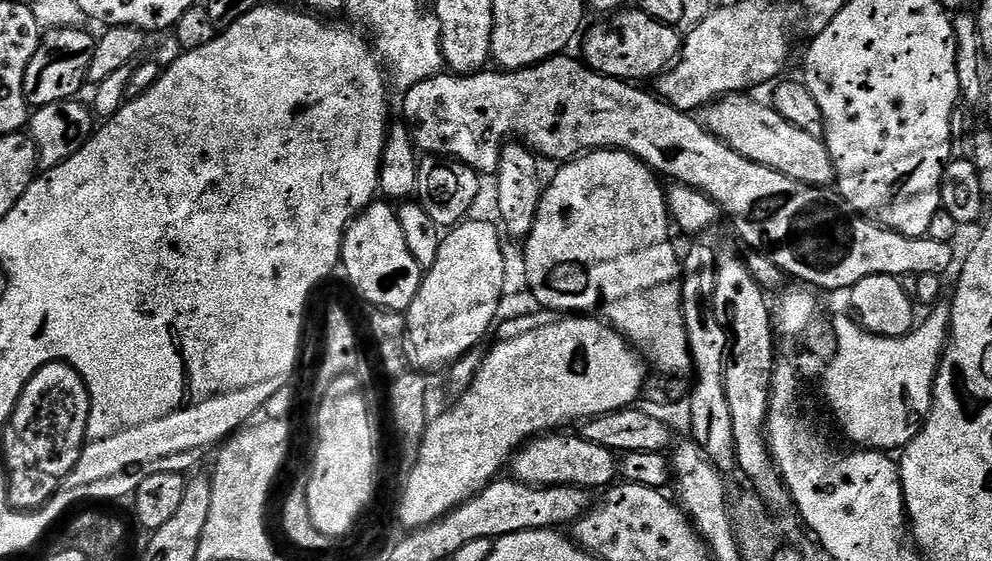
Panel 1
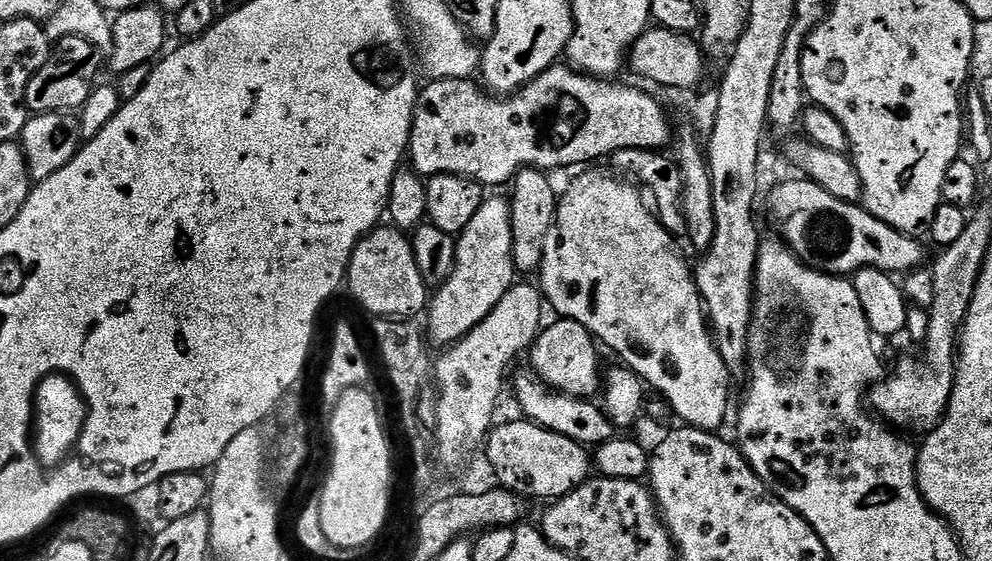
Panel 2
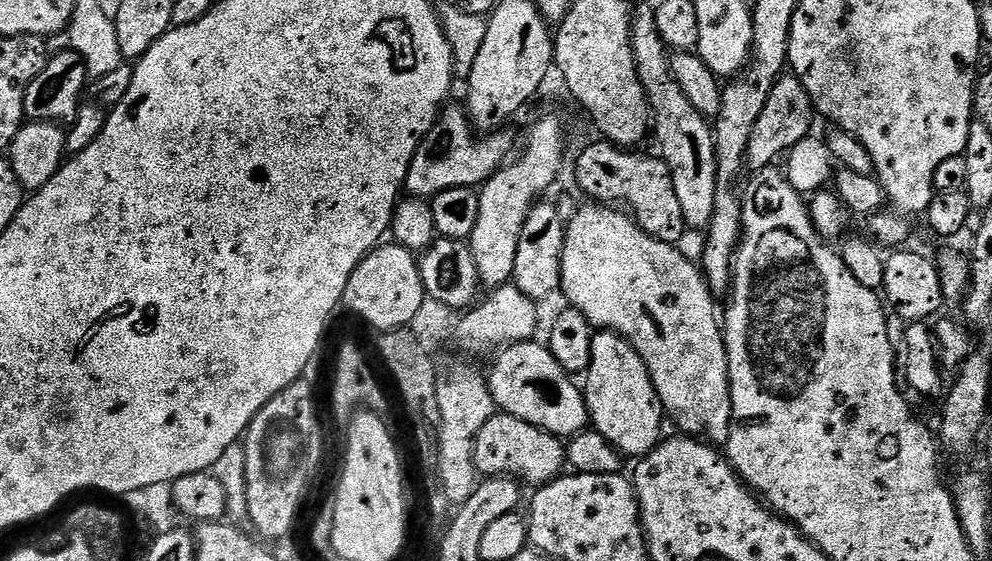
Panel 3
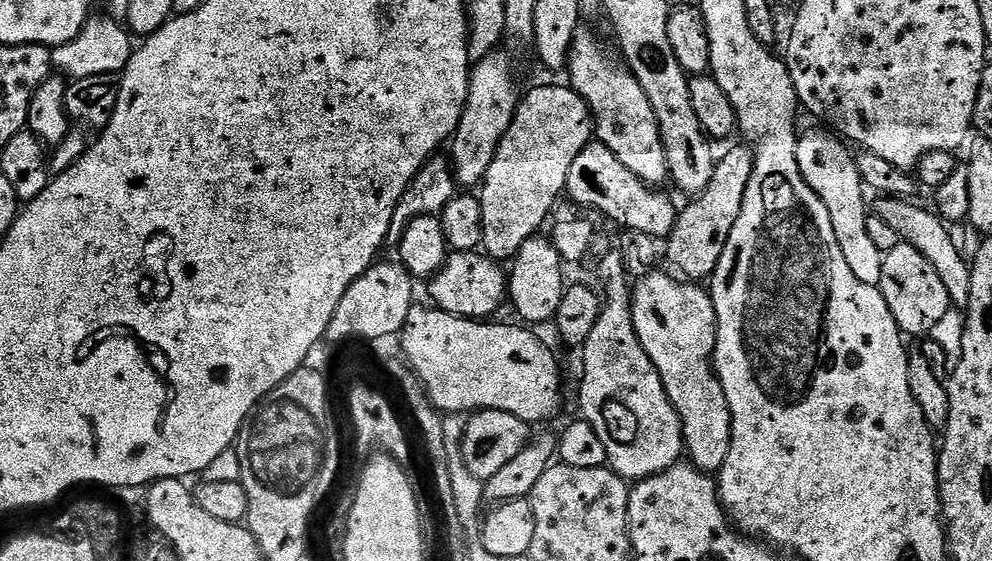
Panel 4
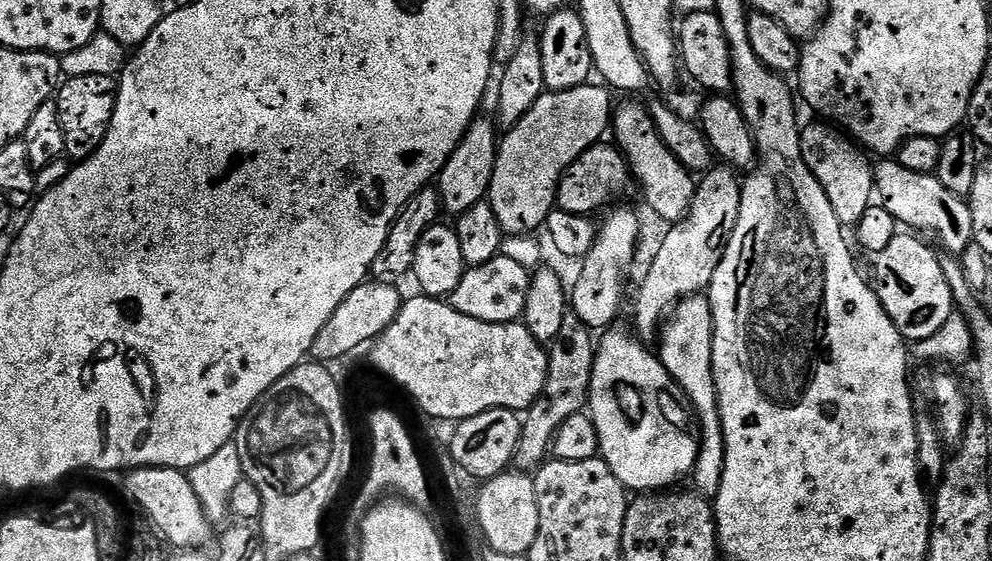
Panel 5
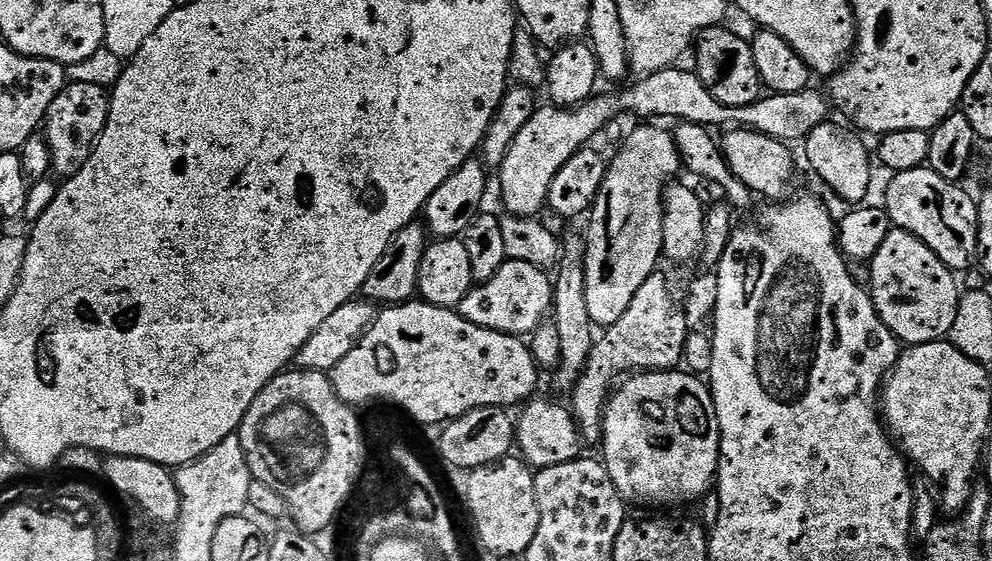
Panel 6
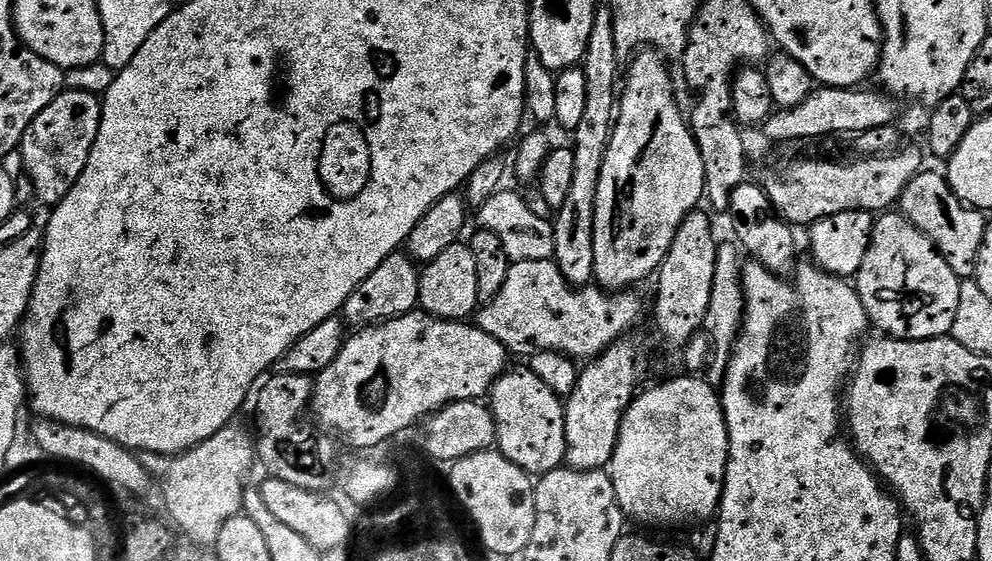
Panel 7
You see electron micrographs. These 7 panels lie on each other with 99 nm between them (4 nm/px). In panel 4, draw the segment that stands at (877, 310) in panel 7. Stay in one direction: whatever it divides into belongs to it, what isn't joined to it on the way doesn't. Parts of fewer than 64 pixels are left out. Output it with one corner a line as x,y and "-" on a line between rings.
901,242
894,250
884,253
882,262
882,278
879,290
886,298
886,306
890,306
890,314
894,314
894,322
900,327
905,337
927,337
938,322
950,309
950,301
946,294
946,286
942,286
942,278
914,246

